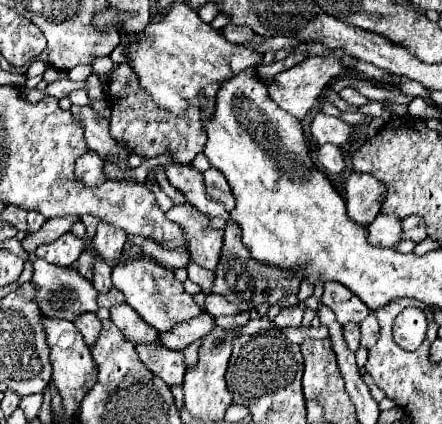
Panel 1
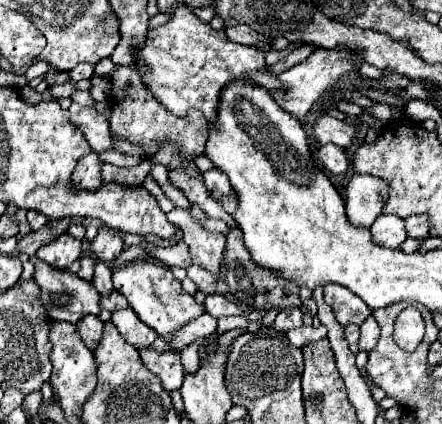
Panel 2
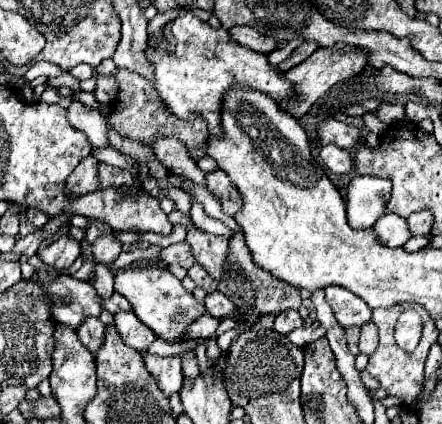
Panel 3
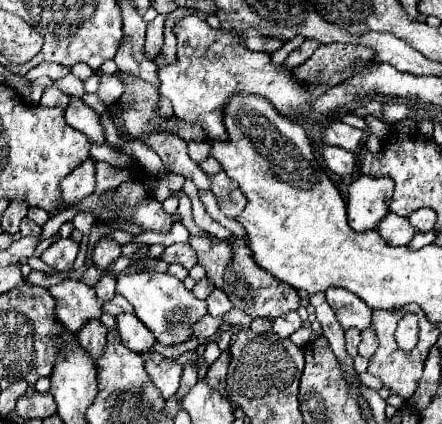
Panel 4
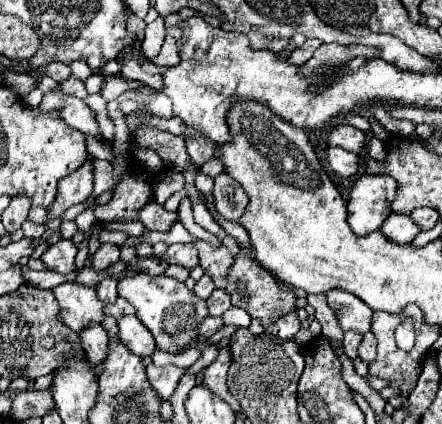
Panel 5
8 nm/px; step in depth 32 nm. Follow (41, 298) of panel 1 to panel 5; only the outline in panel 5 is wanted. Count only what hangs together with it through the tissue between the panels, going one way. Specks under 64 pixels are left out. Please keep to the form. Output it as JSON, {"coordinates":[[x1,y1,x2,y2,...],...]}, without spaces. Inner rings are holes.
{"coordinates":[[68,282,56,286,52,292,60,304,64,324,74,332,82,332,90,324,102,324,104,304,98,300,94,288]]}

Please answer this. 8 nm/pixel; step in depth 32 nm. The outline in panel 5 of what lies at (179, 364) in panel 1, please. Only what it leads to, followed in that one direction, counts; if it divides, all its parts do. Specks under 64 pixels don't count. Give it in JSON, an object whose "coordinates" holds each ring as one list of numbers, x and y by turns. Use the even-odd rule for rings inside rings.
{"coordinates":[[150,364,146,368,146,372,148,372,148,382,152,384,152,388,164,400,168,400,168,396,172,396,172,392,176,390,176,386,178,386,178,382,180,382,180,378,184,376,186,370,182,370,178,366,162,366,162,368,158,368,158,366]]}

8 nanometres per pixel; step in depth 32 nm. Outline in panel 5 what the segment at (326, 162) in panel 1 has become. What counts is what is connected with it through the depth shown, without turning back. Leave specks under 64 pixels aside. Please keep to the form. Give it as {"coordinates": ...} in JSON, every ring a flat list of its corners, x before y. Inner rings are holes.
{"coordinates":[[328,148,326,156,328,156,328,162,330,162,330,168,336,174,346,176,346,178,358,174,358,170,362,166,362,158,354,152,344,150,344,148]]}

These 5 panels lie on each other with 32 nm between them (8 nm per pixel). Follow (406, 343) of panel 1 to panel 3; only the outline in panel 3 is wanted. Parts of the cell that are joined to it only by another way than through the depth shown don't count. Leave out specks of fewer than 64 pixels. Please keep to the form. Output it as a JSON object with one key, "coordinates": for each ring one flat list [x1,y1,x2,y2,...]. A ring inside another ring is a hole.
{"coordinates":[[412,308,404,310,395,326,394,338,397,345,406,352,412,352,420,342,420,330,422,330,422,322,418,312]]}

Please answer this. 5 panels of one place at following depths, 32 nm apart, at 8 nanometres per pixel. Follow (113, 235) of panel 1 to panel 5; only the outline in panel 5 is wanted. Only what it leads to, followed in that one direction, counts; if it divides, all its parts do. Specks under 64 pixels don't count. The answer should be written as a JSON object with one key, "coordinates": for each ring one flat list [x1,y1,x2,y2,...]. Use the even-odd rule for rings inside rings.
{"coordinates":[[102,244,100,250,92,256,92,268,96,272,104,272,106,268,114,266,120,258,120,248,116,244]]}

